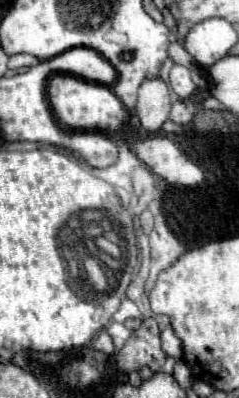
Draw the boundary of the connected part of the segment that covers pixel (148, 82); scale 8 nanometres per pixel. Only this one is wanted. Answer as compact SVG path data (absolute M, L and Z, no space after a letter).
M161 77L145 79L139 87L135 109L141 121L141 129L145 133L161 131L161 125L169 119L169 109L171 109L171 95L167 83Z

